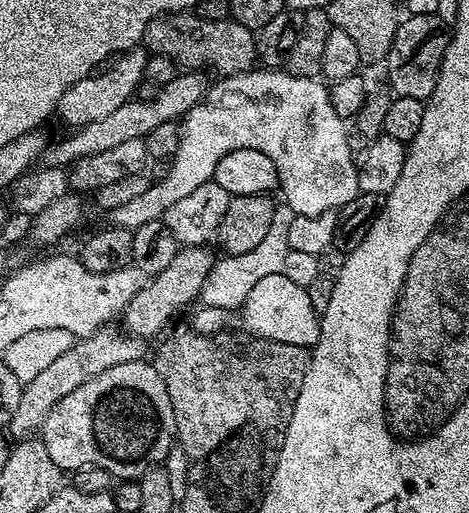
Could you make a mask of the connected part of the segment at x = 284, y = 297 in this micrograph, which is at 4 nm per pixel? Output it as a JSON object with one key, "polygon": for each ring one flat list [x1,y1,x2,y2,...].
{"polygon":[[283,272,266,275,261,282,257,282,257,286,245,298,241,314,242,331,252,336,264,336,273,342,285,342,289,346,301,346,305,349,310,349,319,341,320,313,313,310,313,302,309,302,307,289,285,278]]}

